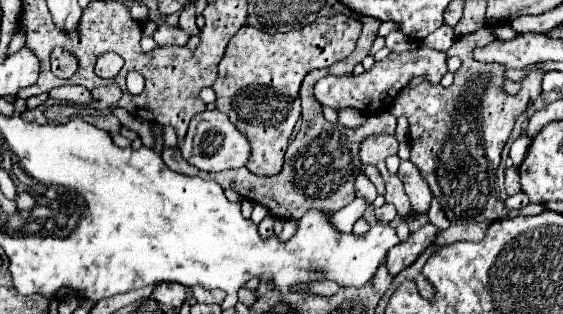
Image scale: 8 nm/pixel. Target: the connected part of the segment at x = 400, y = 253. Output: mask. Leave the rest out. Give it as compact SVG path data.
M429 222L427 226L411 232L411 236L405 242L397 244L395 248L391 248L389 254L387 254L387 268L389 268L389 272L395 276L403 268L411 266L435 242L437 232L439 232L437 226Z

